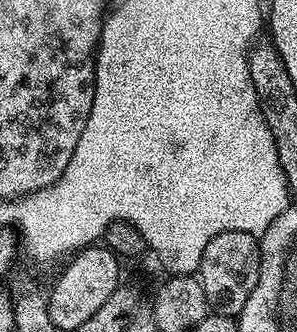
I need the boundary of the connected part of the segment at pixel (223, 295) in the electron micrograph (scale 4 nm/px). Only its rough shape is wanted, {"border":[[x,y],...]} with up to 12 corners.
{"border":[[219,232],[196,277],[210,311],[239,316],[259,284],[258,235]]}

